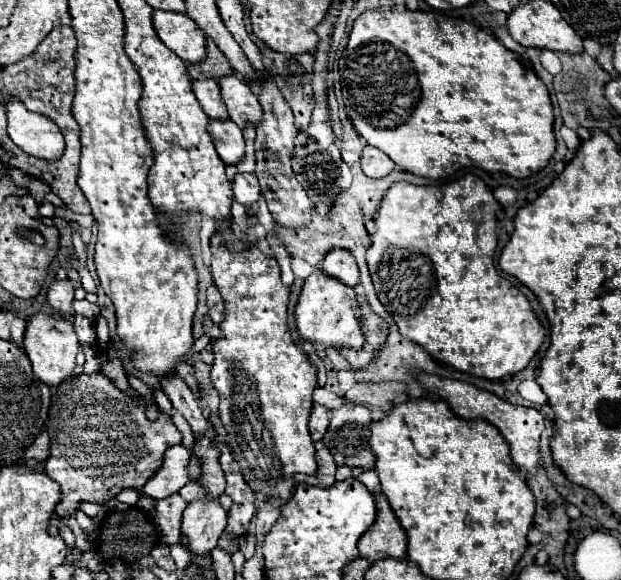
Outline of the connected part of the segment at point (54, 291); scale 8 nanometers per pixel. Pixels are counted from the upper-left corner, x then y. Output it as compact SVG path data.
M56 280L48 292L48 304L58 312L58 314L68 314L72 312L72 302L74 302L74 286L70 280Z

